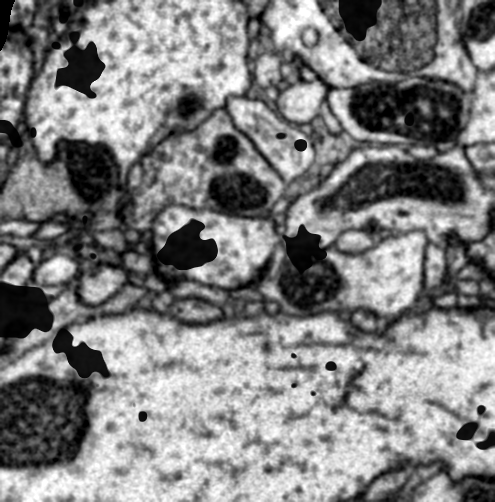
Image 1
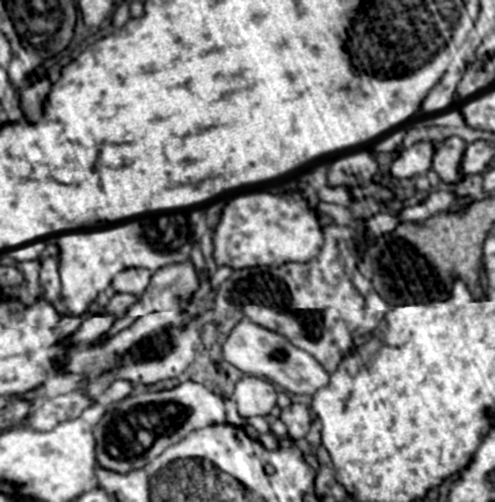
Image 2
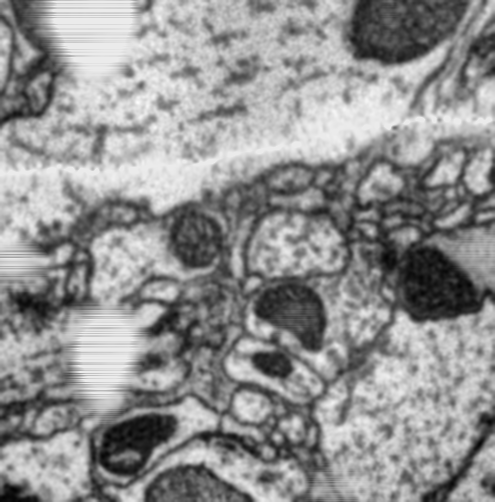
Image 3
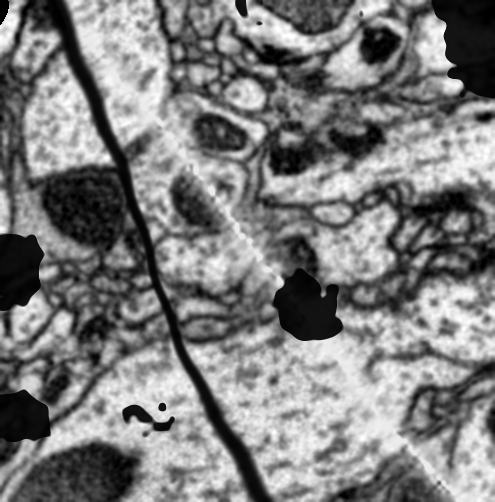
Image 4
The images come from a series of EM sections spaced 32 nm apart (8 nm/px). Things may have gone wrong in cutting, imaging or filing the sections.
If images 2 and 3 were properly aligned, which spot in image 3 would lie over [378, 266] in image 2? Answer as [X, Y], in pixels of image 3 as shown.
[406, 276]

